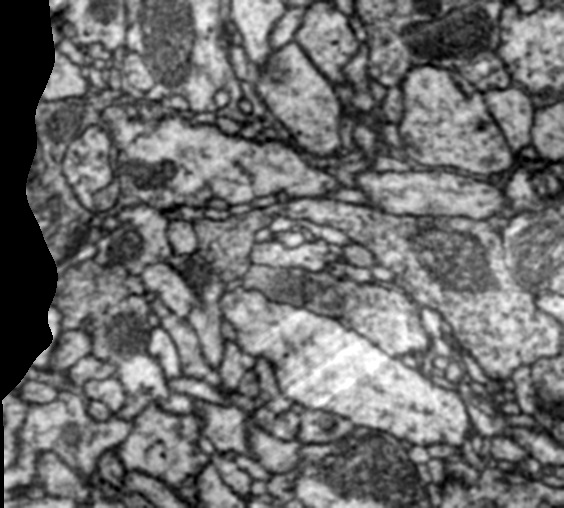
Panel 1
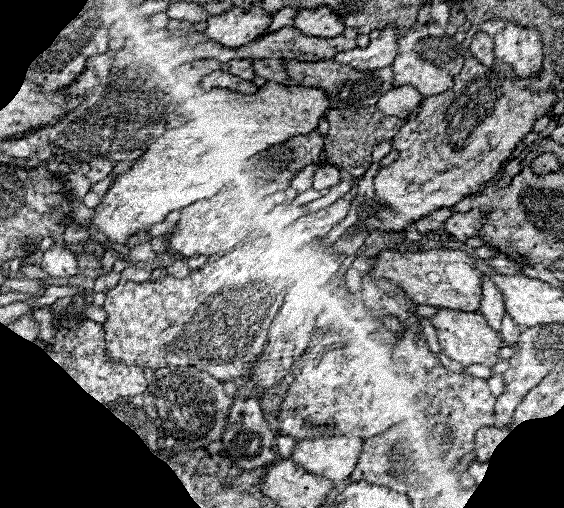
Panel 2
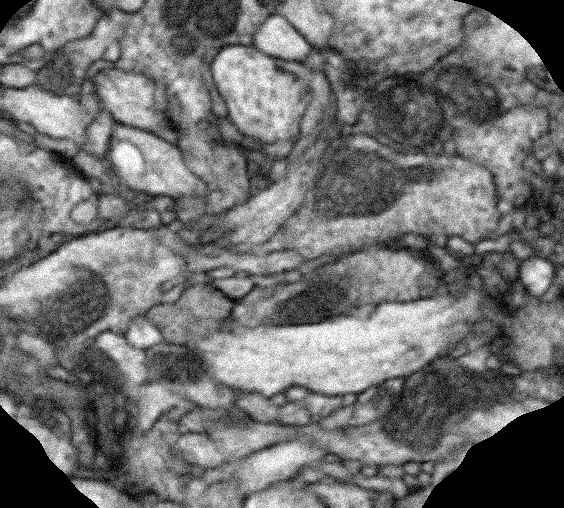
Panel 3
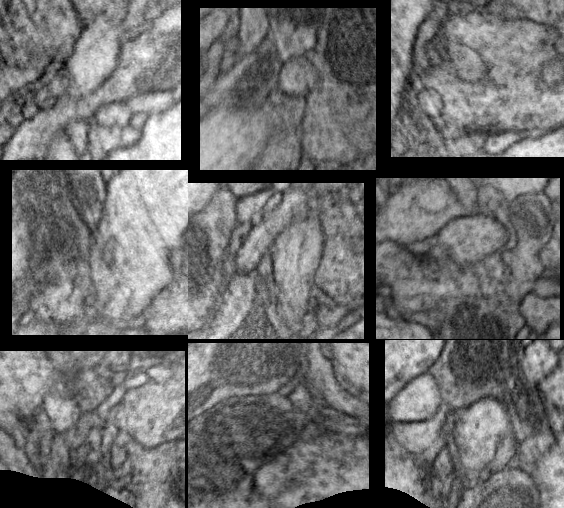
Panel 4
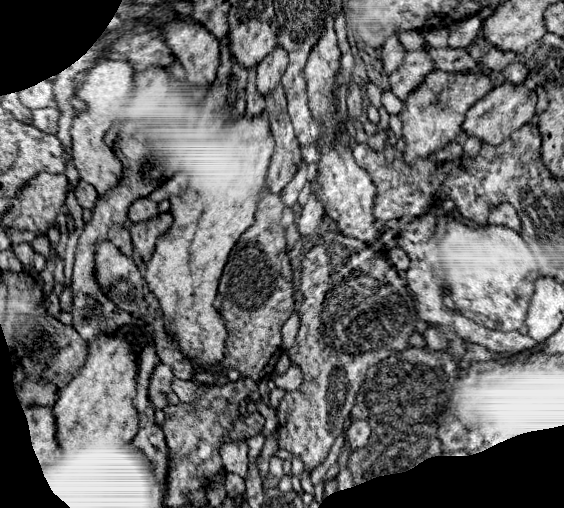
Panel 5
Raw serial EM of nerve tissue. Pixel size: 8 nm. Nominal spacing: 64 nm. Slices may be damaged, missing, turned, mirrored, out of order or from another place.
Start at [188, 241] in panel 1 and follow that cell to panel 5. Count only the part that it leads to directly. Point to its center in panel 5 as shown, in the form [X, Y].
[269, 73]

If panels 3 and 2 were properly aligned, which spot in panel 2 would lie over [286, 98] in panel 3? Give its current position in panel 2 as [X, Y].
[319, 396]

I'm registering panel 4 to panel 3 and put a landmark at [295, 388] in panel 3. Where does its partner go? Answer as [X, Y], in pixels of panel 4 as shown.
[133, 143]

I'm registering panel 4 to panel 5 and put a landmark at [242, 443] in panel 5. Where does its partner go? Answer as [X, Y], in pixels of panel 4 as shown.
[74, 397]

